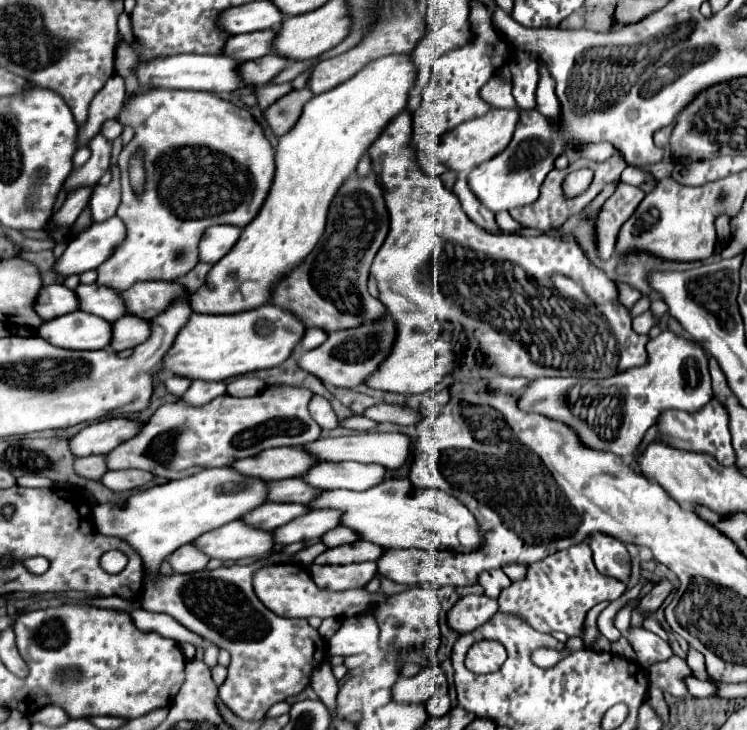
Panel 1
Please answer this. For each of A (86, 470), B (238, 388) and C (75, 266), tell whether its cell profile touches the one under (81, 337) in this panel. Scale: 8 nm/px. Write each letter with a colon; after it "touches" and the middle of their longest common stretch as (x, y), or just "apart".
A: apart
B: apart
C: apart

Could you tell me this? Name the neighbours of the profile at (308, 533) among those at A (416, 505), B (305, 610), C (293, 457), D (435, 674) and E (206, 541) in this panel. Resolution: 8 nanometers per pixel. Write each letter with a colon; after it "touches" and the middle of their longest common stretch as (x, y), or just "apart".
A: touches (330, 508)
B: apart
C: apart
D: apart
E: touches (272, 538)

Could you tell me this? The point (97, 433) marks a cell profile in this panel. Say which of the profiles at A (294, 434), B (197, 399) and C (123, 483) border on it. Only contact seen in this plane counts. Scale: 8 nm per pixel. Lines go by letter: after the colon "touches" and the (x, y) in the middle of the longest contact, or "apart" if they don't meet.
A: touches (124, 440)
B: apart
C: apart

